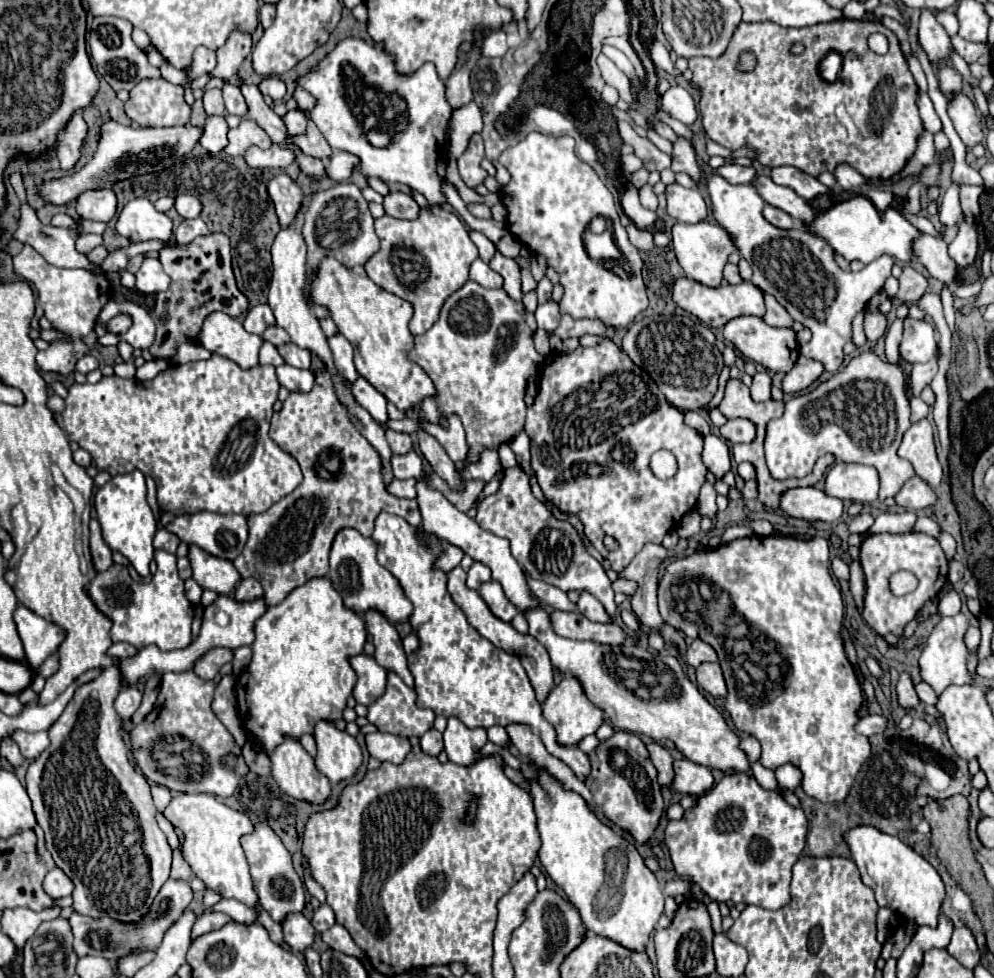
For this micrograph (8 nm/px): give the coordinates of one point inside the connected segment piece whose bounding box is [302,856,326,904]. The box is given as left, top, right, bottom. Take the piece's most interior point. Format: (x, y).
(314, 889)

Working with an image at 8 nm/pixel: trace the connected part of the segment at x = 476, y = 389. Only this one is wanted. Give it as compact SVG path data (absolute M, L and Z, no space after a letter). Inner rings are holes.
M468 281L464 287L460 287L444 301L440 319L424 335L414 337L414 347L408 353L408 359L420 365L436 387L436 397L426 397L420 403L420 411L434 425L438 425L442 417L448 419L450 415L458 415L462 419L468 441L468 455L464 459L464 467L476 463L484 449L498 451L500 445L510 443L516 435L524 431L524 419L528 409L524 401L526 385L528 379L536 375L544 363L544 357L538 355L534 349L532 341L534 331L536 331L534 313L528 313L522 301L512 299L504 289L486 289L474 281ZM502 327L508 329L508 337L504 341L500 339L498 333Z

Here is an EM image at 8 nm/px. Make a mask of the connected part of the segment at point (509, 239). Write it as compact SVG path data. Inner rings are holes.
M506 235L500 239L500 243L496 243L496 249L502 253L502 255L508 255L512 259L516 259L520 255L520 243L512 237L512 235Z

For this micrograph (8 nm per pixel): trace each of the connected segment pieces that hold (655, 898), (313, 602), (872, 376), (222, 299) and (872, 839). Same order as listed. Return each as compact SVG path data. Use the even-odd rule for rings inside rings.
M540 771L540 781L530 781L532 797L534 797L534 809L538 817L538 833L542 839L542 847L538 851L540 863L552 877L556 885L560 885L566 893L566 897L578 907L582 921L588 931L594 935L606 937L610 941L616 941L618 945L630 949L630 951L644 951L650 935L654 933L654 925L664 913L664 895L660 889L660 883L656 881L654 873L644 865L640 853L634 845L630 845L624 837L616 835L608 825L604 825L586 805L586 801L576 795L574 791L564 791L556 779L550 775L544 775Z
M310 579L304 587L298 587L296 591L292 591L280 605L274 605L274 607L268 607L266 615L260 617L256 623L254 623L254 643L252 643L252 663L244 669L244 673L238 677L238 683L236 683L236 697L238 697L238 707L240 707L240 713L242 713L242 719L244 719L244 725L246 725L246 733L256 739L262 749L266 751L266 755L272 755L272 751L282 745L286 739L292 739L292 741L300 741L300 737L304 733L314 733L314 725L318 721L338 721L342 719L342 713L346 709L346 699L352 695L352 689L356 685L356 673L354 669L350 667L350 657L354 655L360 655L362 649L364 649L364 643L366 643L366 623L362 617L358 617L354 611L346 609L340 595L334 591L330 579Z
M866 351L848 361L848 365L842 371L836 371L828 381L820 383L814 391L792 397L786 401L786 411L782 417L772 419L766 425L766 439L764 439L764 451L768 469L774 479L802 479L812 473L814 463L824 453L834 453L836 459L842 461L856 461L862 465L872 465L880 473L880 501L894 497L896 491L902 487L906 479L914 475L914 467L898 457L898 447L902 441L904 431L910 427L910 403L906 393L906 377L902 375L902 369L892 363L880 361L874 353Z
M210 233L196 237L192 243L182 247L166 247L160 251L160 261L164 265L164 271L172 277L172 285L168 291L156 295L156 341L150 347L150 355L154 359L172 359L178 345L198 343L202 323L210 313L222 311L238 319L248 311L250 301L238 289L234 279L228 235Z
M854 827L844 835L852 857L860 869L862 881L874 889L878 907L888 907L894 913L900 913L912 925L928 925L936 927L940 919L940 907L946 897L944 883L938 871L920 857L910 845L906 845L900 837L884 835L874 827Z

